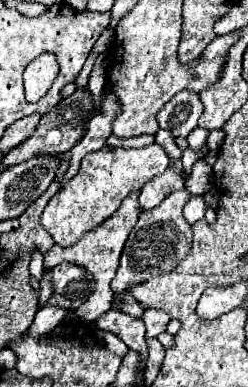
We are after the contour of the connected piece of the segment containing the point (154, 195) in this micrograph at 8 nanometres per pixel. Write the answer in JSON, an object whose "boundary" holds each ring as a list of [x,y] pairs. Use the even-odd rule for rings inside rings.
{"boundary":[[[171,165],[169,171],[165,171],[163,175],[159,175],[157,179],[151,179],[149,183],[145,183],[145,187],[139,193],[139,203],[141,209],[147,211],[153,205],[159,205],[169,193],[183,189],[185,181],[181,179],[181,175],[177,175],[177,169]]]}

